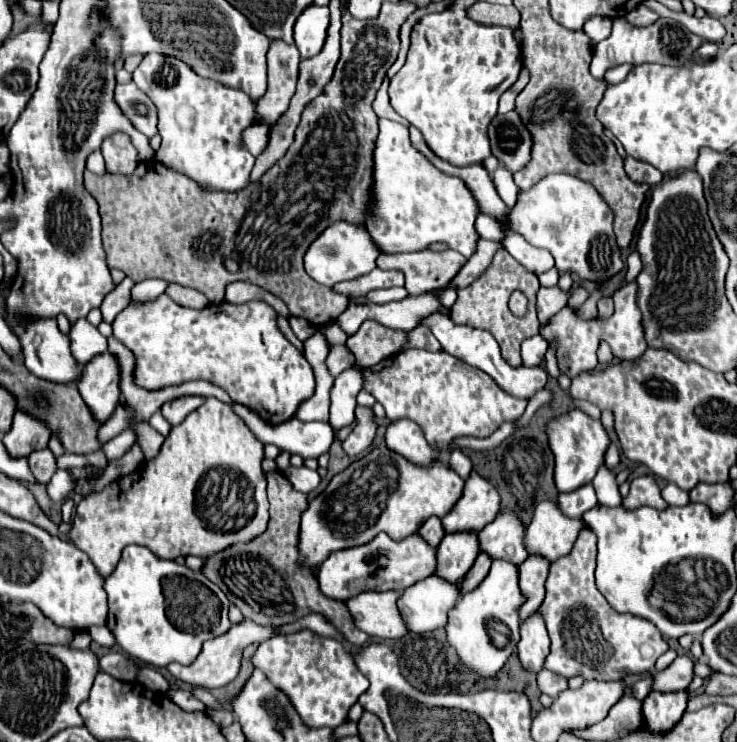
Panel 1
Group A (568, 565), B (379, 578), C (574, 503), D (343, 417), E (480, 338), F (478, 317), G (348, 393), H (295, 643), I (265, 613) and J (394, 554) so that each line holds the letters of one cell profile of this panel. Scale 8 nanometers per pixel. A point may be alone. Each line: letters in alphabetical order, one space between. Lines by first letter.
A
B J
C
D G
E
F
H
I

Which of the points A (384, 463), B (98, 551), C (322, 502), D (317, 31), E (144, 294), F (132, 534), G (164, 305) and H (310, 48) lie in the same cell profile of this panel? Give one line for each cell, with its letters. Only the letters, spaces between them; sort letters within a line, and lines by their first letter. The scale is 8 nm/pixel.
A C
B F
D H
E
G

